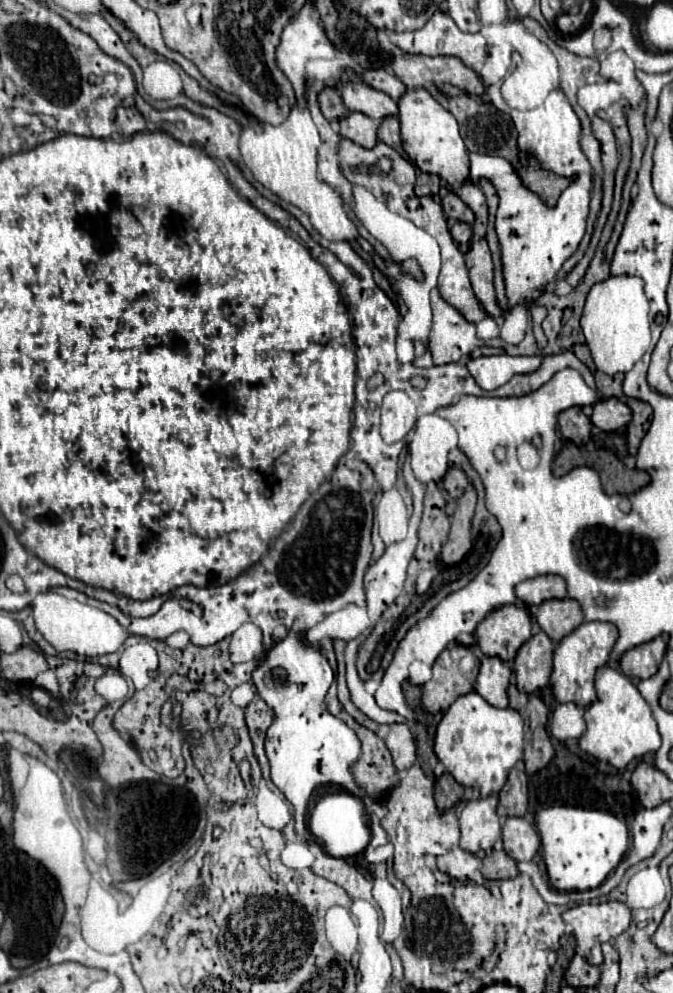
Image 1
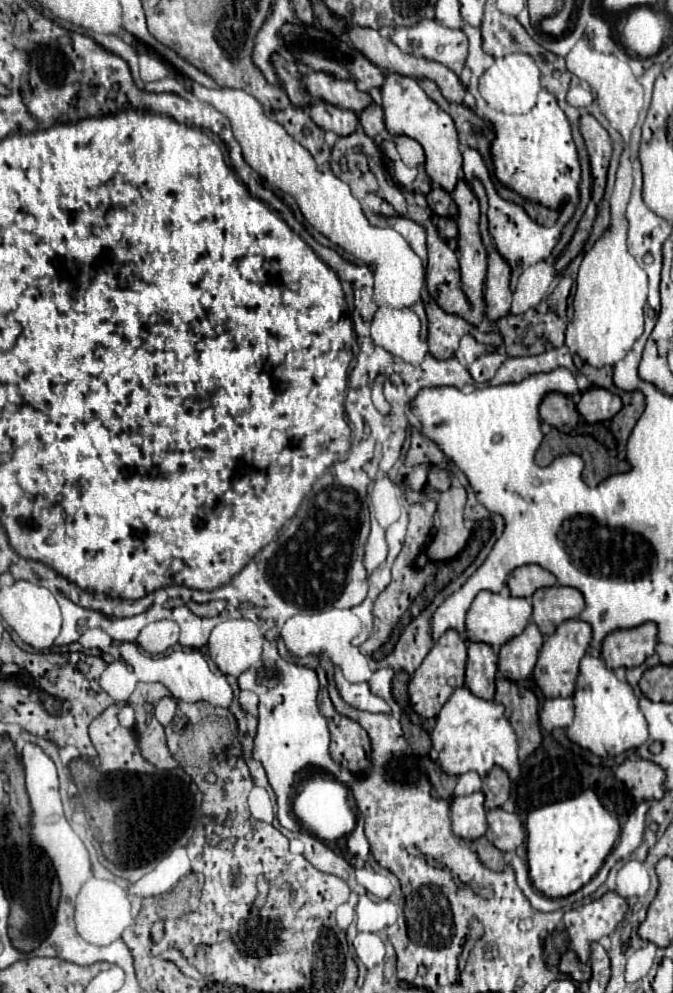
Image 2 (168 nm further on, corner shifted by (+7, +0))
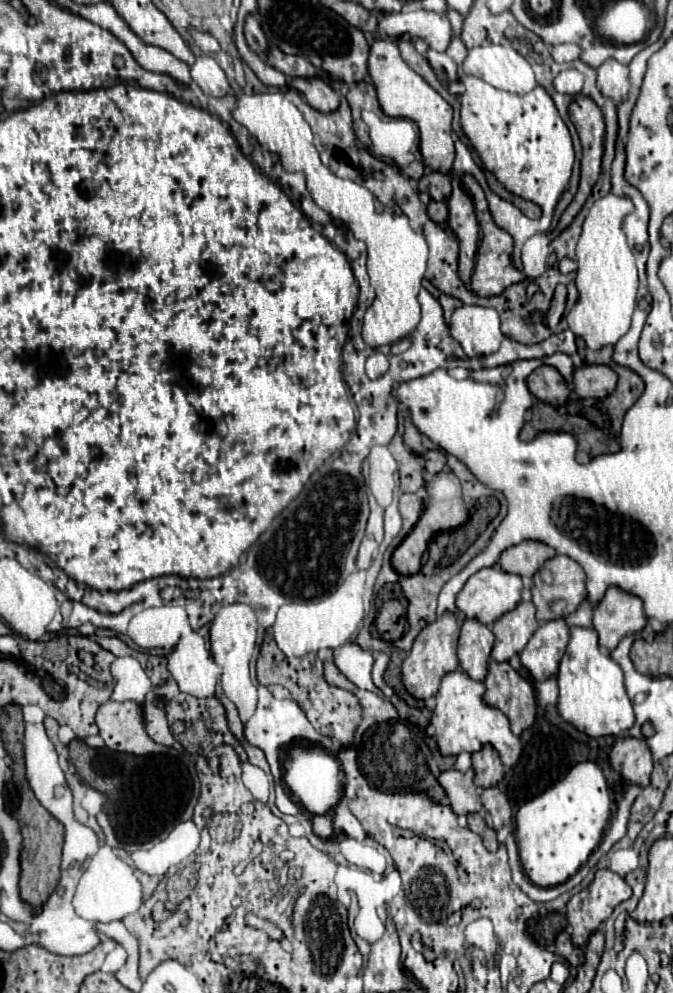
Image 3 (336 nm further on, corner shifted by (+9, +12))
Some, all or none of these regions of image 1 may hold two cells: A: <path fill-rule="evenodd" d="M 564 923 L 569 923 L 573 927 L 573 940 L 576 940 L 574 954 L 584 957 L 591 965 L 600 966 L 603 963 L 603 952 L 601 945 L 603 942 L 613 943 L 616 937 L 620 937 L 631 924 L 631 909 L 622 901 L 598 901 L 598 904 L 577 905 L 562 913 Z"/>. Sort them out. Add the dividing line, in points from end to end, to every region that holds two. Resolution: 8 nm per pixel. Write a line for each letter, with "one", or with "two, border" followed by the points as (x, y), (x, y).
A: one

